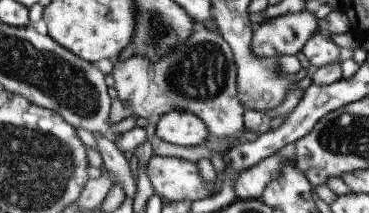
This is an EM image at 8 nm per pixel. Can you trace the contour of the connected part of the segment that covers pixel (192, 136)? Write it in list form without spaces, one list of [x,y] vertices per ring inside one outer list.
[[[179,109],[166,113],[156,124],[156,135],[160,139],[185,147],[203,145],[209,139],[209,135],[212,135],[201,116]]]

